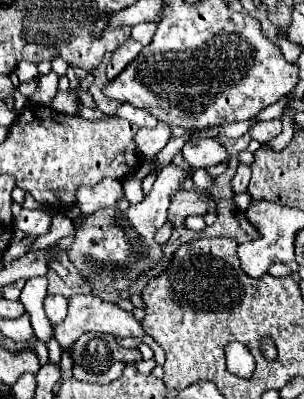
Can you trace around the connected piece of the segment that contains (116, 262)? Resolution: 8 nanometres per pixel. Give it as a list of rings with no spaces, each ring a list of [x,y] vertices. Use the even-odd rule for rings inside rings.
[[[169,164],[161,170],[151,194],[143,202],[129,206],[125,212],[119,208],[105,208],[93,214],[83,214],[87,222],[83,228],[77,228],[75,242],[69,246],[67,254],[101,298],[125,292],[141,272],[151,268],[161,258],[161,246],[153,242],[153,234],[167,222],[167,204],[171,204],[171,196],[183,190],[183,182],[193,178],[193,172],[195,168],[183,170]]]

